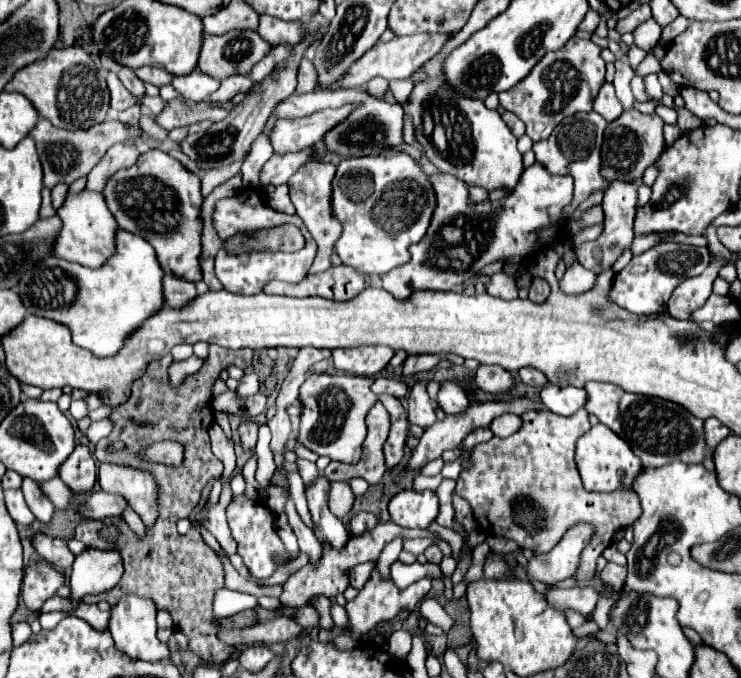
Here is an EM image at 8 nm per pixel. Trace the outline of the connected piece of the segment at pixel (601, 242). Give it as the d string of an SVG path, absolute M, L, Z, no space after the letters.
M622 180L610 182L610 186L604 192L604 202L602 202L604 234L600 234L600 238L594 242L582 242L580 246L574 248L576 258L582 262L584 268L598 274L598 272L610 268L614 264L614 260L622 254L622 250L632 244L632 240L634 240L632 222L634 222L634 214L636 214L636 200L638 200L638 186L634 182L622 182Z

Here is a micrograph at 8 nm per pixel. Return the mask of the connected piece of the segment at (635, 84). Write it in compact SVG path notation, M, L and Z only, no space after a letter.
M634 76L634 78L632 78L632 82L630 82L630 86L632 86L632 94L634 94L634 98L636 98L636 100L640 100L640 102L650 100L650 96L646 94L646 88L644 88L644 78Z

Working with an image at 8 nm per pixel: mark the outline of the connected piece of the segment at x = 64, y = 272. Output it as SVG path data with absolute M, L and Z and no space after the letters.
M122 228L116 230L116 252L108 264L86 268L48 256L24 274L16 286L28 314L50 318L70 328L72 342L90 350L96 356L112 356L122 346L126 336L136 330L146 318L162 308L162 268L154 248Z

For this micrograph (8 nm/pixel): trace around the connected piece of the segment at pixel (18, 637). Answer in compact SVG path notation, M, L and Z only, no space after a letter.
M21 621L14 624L14 632L12 632L12 638L14 638L14 646L20 646L28 636L32 634L28 622Z

